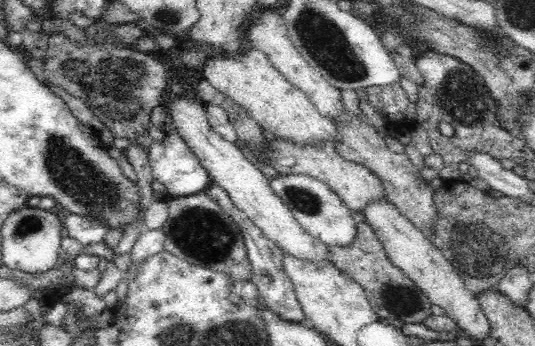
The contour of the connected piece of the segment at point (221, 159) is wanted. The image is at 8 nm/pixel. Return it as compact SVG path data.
M170 97L166 101L166 107L172 117L172 125L176 127L176 133L184 139L189 150L208 171L212 182L226 192L237 210L240 210L262 231L262 234L273 241L278 249L282 252L291 252L292 255L303 259L330 260L328 246L304 231L286 203L274 194L269 179L244 157L240 147L236 147L234 142L228 142L212 131L211 124L207 120L206 107L198 101L198 97L196 99Z

